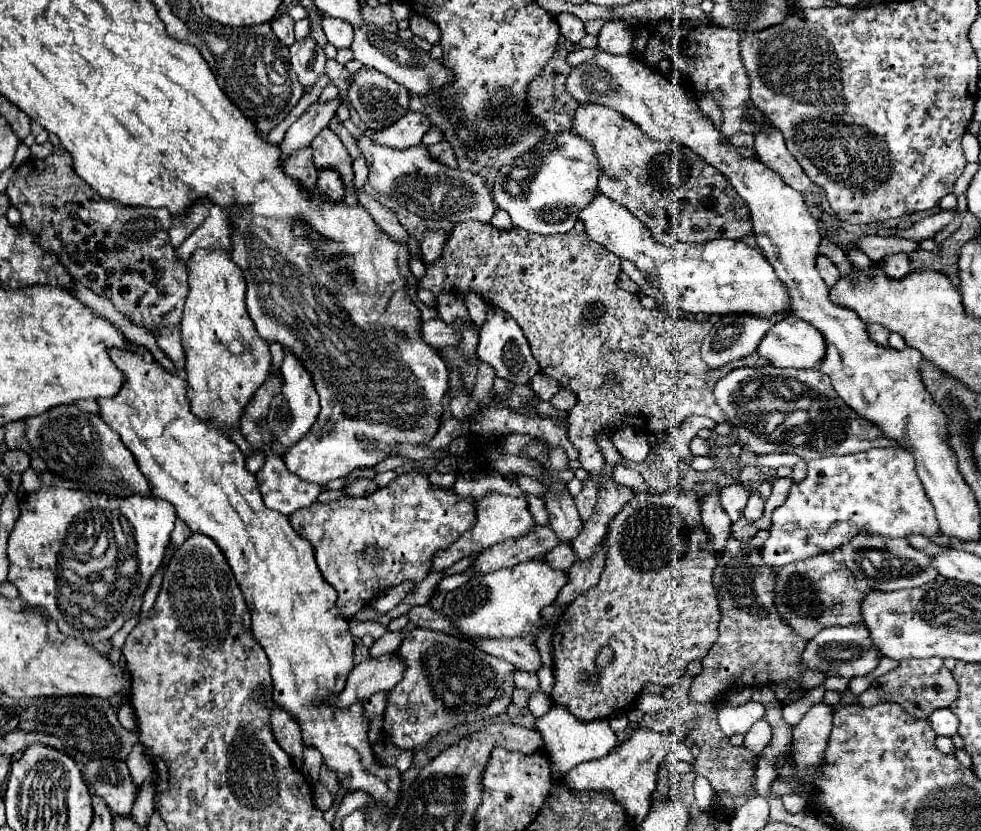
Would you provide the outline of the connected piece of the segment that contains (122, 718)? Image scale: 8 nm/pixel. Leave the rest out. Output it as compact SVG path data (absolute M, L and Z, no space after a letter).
M125 704L120 708L118 711L118 720L125 729L129 731L136 731L136 716L130 704Z

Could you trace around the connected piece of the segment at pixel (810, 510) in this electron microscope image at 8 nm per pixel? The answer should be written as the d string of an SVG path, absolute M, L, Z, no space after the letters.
M873 448L849 456L831 456L821 460L809 460L807 476L801 482L793 482L783 506L773 512L771 536L761 550L761 558L767 566L785 566L803 558L819 556L837 550L851 542L857 534L879 534L887 538L907 538L921 534L929 540L939 536L939 522L923 484L915 472L915 460L903 448Z

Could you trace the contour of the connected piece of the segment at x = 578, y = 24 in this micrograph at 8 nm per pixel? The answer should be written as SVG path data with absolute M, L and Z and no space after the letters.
M559 14L557 16L557 22L559 22L559 28L561 32L565 34L565 38L569 42L579 42L583 36L585 36L585 28L583 28L583 20L579 20L575 14Z

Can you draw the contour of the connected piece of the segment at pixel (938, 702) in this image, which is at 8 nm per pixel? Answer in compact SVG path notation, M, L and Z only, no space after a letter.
M925 658L925 660L907 660L901 662L895 670L879 676L861 696L861 706L875 706L879 702L897 702L915 718L927 718L931 712L939 708L949 708L959 696L959 686L951 674L951 670L943 664L941 658Z

